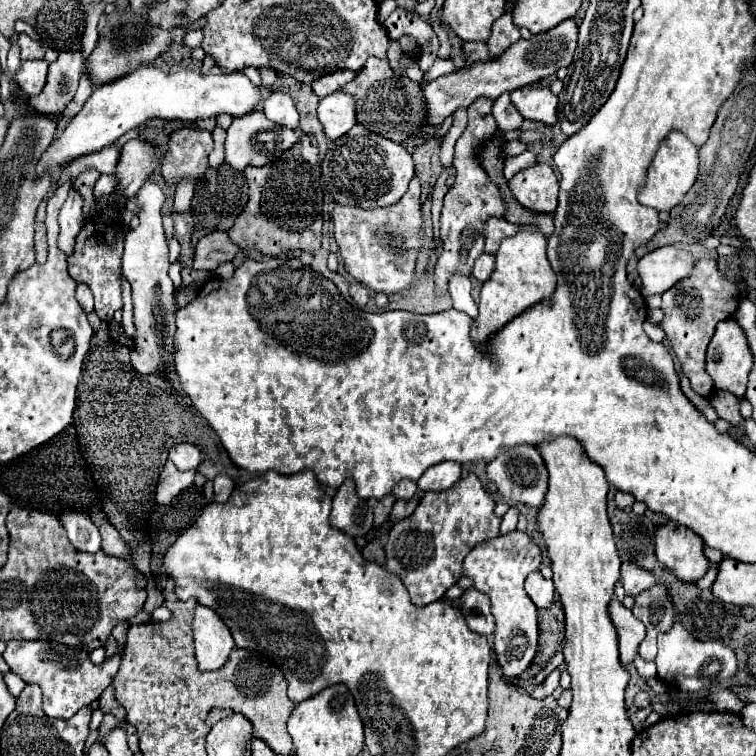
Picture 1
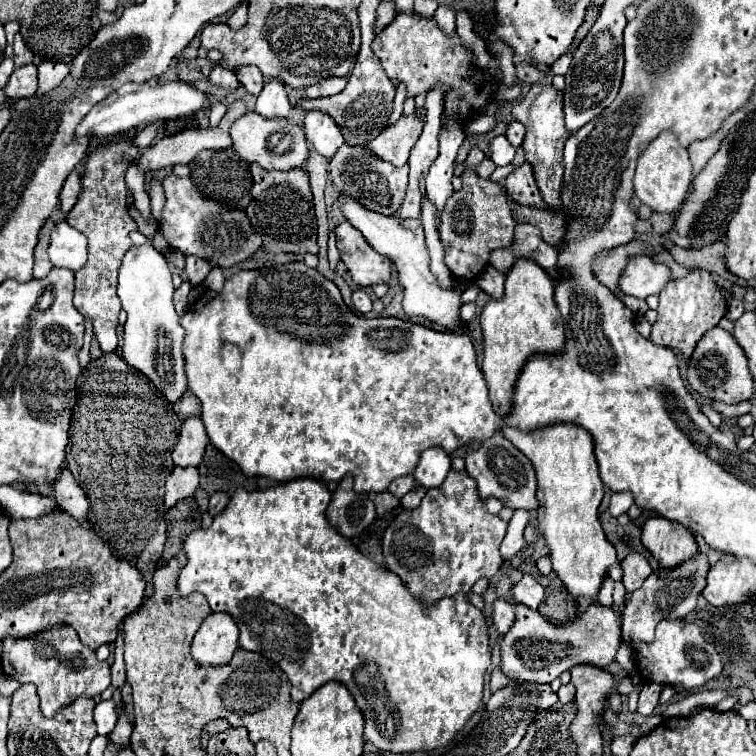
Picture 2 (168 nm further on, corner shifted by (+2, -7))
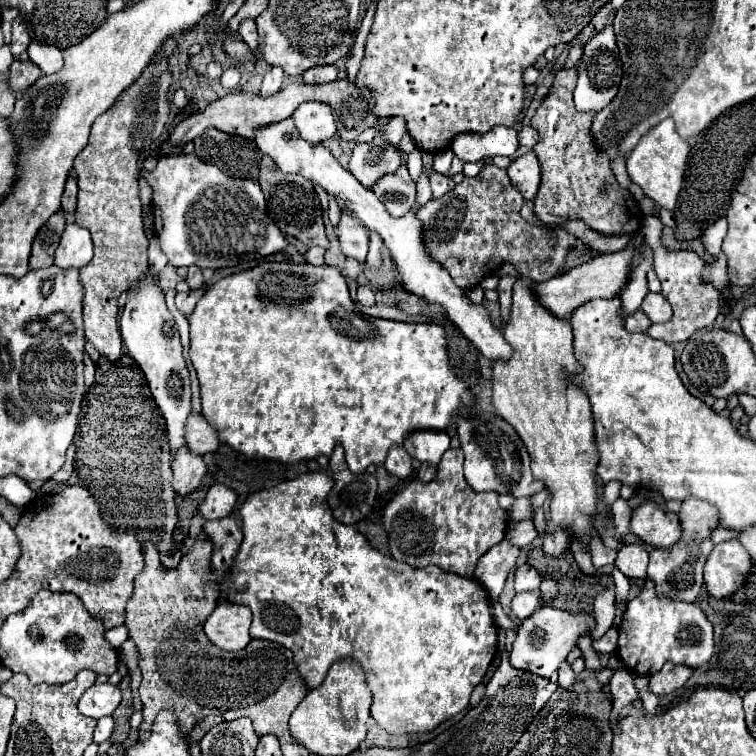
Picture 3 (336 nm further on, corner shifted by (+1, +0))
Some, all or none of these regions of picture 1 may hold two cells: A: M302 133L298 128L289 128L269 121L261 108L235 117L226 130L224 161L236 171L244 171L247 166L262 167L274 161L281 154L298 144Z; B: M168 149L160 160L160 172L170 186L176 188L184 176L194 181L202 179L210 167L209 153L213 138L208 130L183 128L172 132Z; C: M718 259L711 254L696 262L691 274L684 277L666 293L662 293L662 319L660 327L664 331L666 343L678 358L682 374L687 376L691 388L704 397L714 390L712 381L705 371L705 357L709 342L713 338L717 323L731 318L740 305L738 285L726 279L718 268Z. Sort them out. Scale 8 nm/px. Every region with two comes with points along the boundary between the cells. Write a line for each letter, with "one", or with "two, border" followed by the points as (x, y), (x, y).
A: one
B: one
C: one

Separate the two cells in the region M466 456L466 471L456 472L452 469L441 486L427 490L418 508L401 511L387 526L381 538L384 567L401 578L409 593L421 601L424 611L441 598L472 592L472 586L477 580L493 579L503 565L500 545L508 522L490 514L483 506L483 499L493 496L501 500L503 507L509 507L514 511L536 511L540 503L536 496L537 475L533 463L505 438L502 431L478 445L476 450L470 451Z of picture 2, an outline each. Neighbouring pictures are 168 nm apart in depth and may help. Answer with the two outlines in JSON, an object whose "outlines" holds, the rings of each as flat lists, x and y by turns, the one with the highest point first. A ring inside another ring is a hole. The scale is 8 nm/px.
{"outlines":[[[502,431,497,432,476,450,470,451,465,457,465,467,469,477,477,482,480,498,493,496,501,500,503,507,511,509,536,511,539,506,537,499,537,475,533,463,525,454,505,438]],[[452,469,441,486,427,490,418,508,401,511,387,526,381,538,383,565,401,578,405,588,421,601,422,609,426,611,441,598,472,592,472,586,477,580,493,579,497,575,504,563,500,545,507,525,508,522,504,522,499,516,494,516,485,509,476,480,469,477,467,471,456,472]]]}

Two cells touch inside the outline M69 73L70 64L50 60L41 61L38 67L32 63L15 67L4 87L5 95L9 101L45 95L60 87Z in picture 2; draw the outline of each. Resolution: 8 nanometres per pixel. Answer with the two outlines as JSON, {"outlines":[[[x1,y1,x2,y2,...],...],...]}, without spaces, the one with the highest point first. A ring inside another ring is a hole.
{"outlines":[[[50,60,41,61,38,65,36,95,45,95,45,93,52,92,54,88,60,87,69,73,71,73,70,64]],[[31,63,25,66,15,67,4,90,8,100,14,101,36,95,37,88,38,67,35,67]]]}

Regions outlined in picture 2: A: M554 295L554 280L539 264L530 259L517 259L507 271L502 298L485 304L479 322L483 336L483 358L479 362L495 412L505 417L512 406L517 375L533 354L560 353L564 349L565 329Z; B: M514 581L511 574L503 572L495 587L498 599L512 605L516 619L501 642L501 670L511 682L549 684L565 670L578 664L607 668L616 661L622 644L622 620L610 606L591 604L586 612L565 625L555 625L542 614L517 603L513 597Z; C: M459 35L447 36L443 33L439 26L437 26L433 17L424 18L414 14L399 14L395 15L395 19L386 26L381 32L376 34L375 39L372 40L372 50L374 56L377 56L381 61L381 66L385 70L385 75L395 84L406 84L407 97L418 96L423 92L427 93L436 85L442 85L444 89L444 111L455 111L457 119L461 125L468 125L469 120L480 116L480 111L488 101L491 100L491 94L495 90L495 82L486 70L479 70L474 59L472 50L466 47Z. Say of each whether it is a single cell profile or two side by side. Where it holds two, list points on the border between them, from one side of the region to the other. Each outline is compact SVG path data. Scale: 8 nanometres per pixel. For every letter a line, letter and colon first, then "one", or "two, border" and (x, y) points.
A: one
B: one
C: one

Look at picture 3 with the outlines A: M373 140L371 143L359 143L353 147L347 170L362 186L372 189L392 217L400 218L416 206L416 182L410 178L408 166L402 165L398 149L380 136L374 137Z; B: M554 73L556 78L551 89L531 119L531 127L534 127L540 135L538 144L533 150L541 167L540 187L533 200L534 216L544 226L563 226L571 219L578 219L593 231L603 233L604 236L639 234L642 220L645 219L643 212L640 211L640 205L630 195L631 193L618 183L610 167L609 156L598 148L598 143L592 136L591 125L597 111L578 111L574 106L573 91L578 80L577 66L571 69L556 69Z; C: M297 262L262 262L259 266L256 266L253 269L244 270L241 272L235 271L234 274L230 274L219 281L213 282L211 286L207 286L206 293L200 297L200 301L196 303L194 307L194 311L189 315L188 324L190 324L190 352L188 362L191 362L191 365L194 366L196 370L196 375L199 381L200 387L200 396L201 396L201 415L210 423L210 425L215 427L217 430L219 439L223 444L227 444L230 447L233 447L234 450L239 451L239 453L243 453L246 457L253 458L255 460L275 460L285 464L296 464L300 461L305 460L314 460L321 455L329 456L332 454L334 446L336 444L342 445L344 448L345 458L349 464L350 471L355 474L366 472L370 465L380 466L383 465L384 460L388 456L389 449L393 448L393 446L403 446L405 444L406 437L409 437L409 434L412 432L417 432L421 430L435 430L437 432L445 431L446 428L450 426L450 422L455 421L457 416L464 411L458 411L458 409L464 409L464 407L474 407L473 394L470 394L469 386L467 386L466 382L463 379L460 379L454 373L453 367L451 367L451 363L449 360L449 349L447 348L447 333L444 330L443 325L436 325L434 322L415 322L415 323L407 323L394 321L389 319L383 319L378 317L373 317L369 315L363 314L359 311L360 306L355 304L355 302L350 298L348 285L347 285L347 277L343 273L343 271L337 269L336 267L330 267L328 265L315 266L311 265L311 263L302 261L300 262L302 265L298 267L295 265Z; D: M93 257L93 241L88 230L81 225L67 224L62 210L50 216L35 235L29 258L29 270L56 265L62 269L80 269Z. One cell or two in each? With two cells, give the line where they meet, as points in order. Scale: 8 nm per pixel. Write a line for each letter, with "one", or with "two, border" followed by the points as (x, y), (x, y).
A: two, border (401, 164), (396, 170), (384, 174), (373, 185), (373, 188)
B: one
C: one
D: two, border (67, 224), (54, 251), (54, 264)

